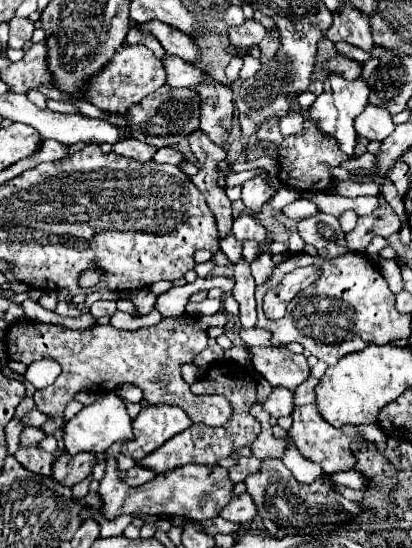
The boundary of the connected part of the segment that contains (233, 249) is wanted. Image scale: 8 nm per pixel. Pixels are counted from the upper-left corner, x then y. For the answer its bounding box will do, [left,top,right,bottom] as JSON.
[221,233,245,265]

